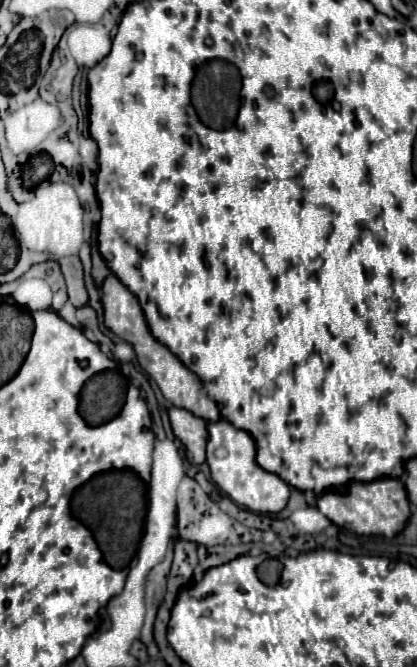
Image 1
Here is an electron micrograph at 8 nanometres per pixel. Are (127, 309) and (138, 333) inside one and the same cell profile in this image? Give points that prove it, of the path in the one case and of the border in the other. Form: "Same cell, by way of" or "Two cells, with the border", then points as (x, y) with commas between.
Same cell, by way of (136, 321)

